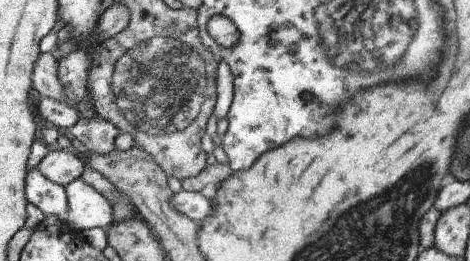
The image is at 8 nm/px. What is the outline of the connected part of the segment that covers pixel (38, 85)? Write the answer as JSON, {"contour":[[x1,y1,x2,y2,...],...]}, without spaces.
{"contour":[[42,52,36,57,30,81,32,81,32,89,38,95,62,102,62,97,64,97,62,89,64,87,58,83,57,62,52,53]]}

